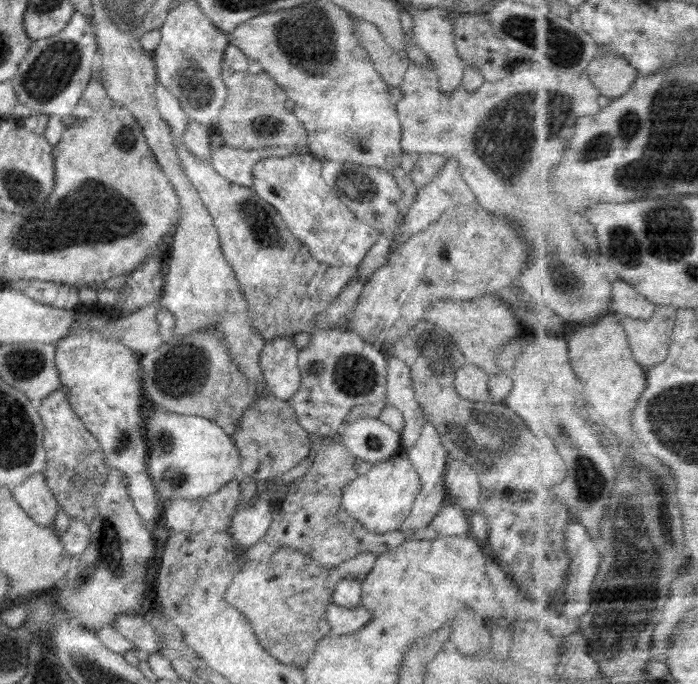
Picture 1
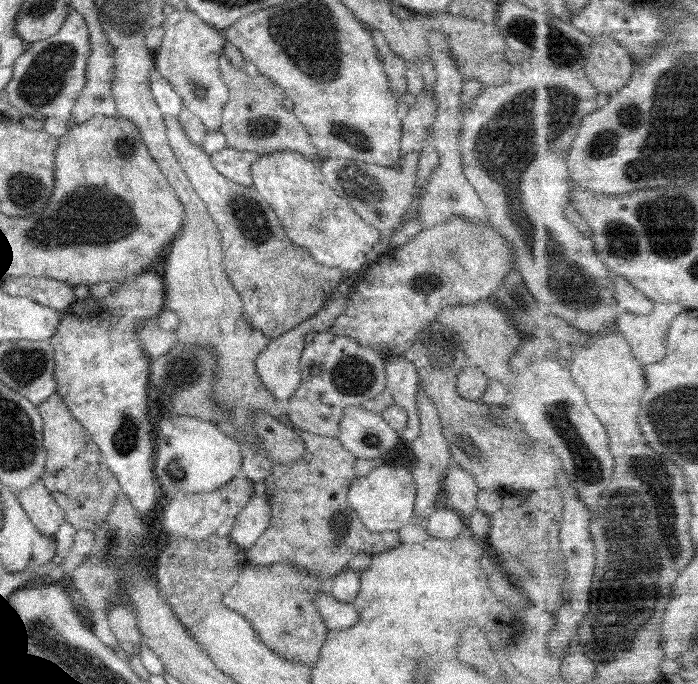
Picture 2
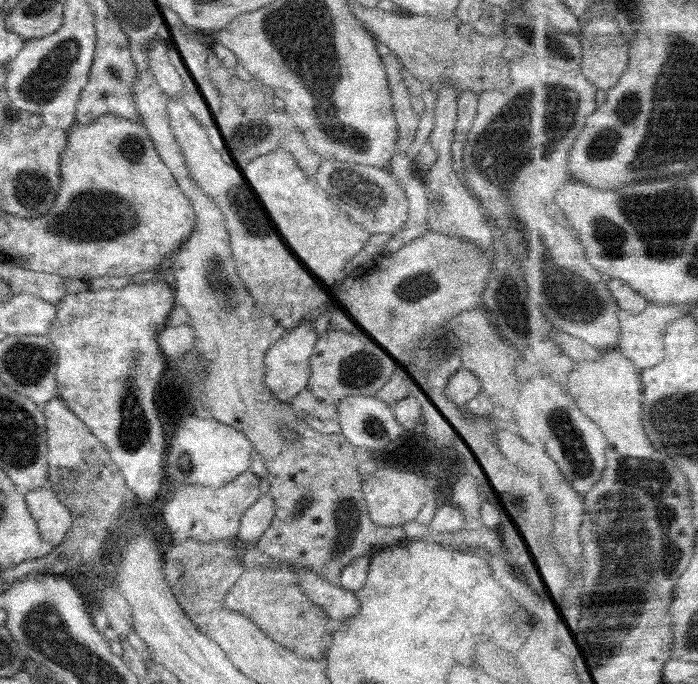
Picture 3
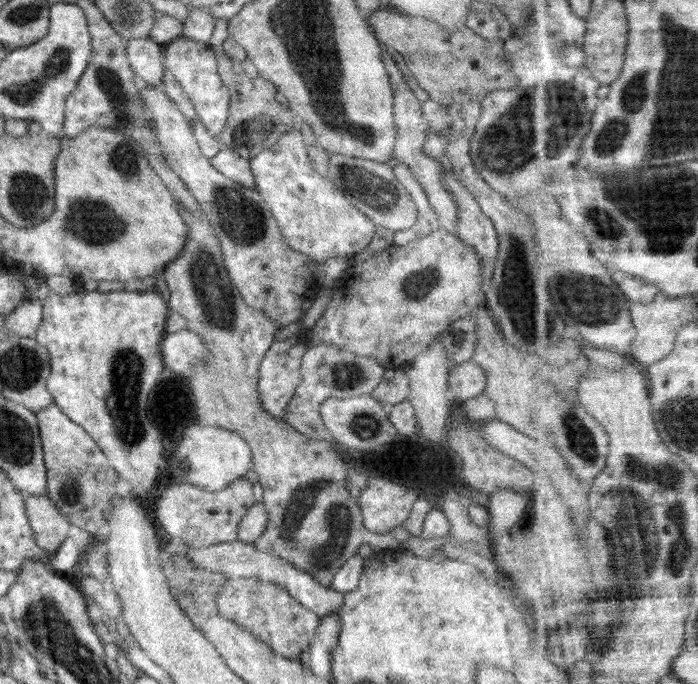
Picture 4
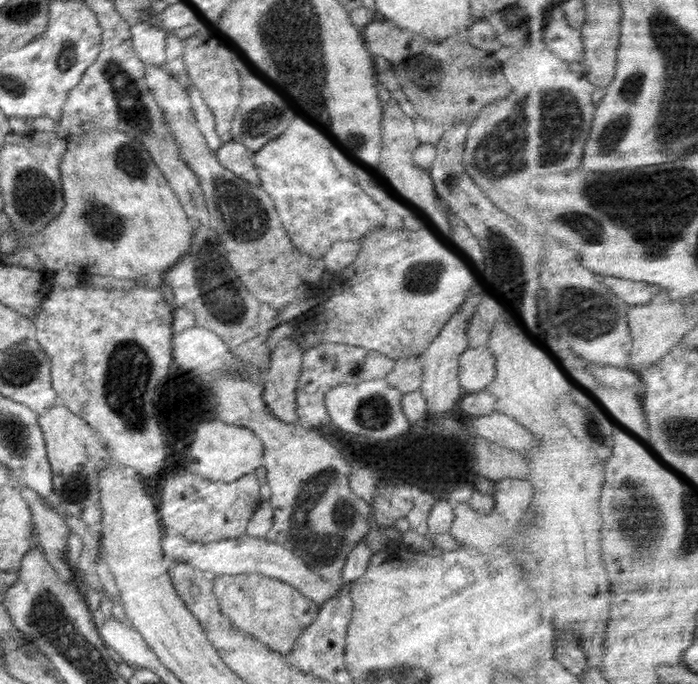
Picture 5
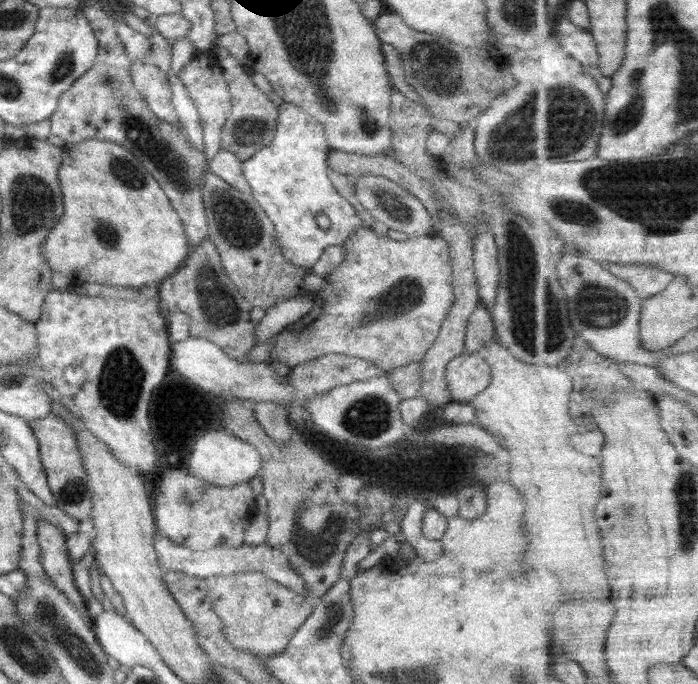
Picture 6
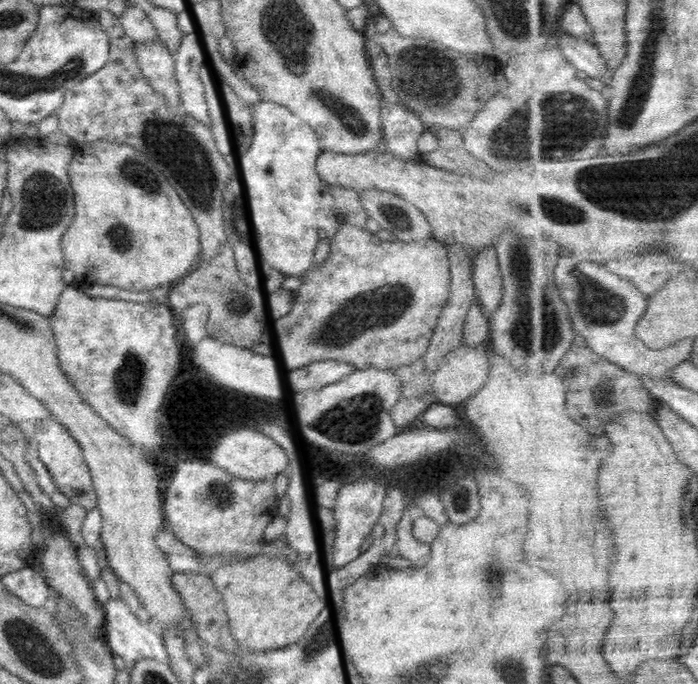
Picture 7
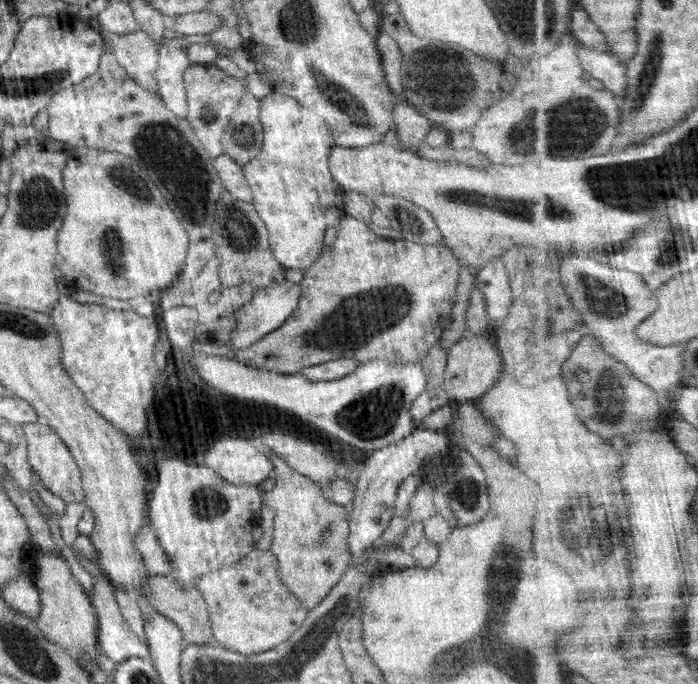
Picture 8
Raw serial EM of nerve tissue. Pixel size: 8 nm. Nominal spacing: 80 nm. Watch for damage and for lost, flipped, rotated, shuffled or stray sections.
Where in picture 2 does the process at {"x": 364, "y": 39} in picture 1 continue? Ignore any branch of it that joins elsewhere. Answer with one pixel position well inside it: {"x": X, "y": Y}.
{"x": 394, "y": 66}

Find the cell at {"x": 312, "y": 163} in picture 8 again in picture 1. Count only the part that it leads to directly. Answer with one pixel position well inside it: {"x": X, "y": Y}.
{"x": 293, "y": 185}

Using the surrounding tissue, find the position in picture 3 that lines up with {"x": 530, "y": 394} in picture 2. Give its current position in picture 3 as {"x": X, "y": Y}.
{"x": 524, "y": 398}

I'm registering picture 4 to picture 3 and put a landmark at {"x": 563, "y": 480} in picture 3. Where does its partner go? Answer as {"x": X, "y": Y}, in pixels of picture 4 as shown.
{"x": 569, "y": 476}

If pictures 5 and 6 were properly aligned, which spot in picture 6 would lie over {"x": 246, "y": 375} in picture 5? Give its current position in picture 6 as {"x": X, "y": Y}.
{"x": 239, "y": 382}

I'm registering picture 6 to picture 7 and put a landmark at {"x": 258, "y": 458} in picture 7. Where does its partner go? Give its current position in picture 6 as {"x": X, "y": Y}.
{"x": 239, "y": 463}

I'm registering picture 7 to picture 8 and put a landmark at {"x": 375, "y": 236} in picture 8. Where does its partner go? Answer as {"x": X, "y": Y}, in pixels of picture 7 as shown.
{"x": 369, "y": 238}

